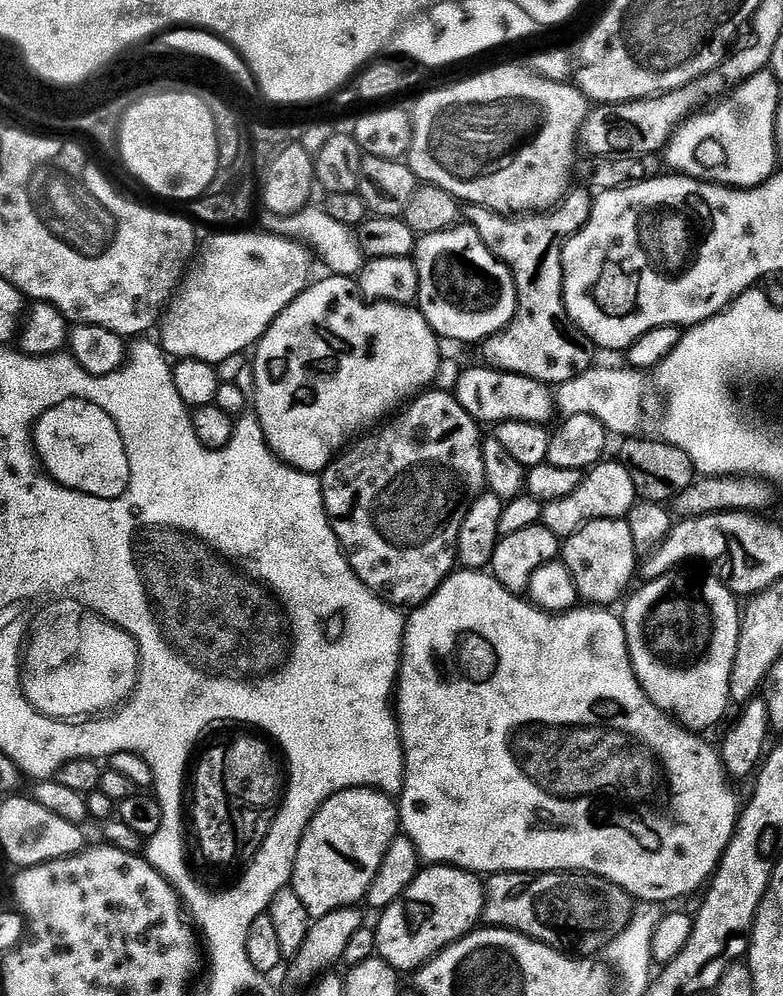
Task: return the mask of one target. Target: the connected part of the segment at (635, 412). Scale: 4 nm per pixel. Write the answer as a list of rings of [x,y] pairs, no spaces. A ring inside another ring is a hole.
[[[593,366],[578,378],[559,385],[554,392],[555,407],[561,417],[592,415],[601,421],[609,433],[628,438],[637,431],[640,424],[640,380],[631,371],[611,372],[608,368]]]

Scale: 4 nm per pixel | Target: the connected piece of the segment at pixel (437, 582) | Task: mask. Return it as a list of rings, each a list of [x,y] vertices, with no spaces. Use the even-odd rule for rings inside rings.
[[[432,391],[417,395],[392,418],[397,420],[389,419],[383,425],[381,432],[373,431],[368,434],[373,436],[357,439],[319,477],[324,509],[354,574],[393,606],[423,604],[452,575],[457,567],[458,530],[462,530],[470,506],[486,488],[481,425],[456,401],[451,391]]]

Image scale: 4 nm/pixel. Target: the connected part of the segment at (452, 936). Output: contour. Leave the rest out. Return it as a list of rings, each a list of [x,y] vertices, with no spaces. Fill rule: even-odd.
[[[451,866],[425,867],[416,875],[414,882],[410,882],[402,898],[379,913],[380,924],[375,925],[376,950],[379,959],[385,960],[391,968],[401,974],[415,973],[435,956],[439,956],[444,949],[457,944],[463,936],[473,931],[481,923],[483,915],[484,884],[477,873],[466,872],[463,868]]]

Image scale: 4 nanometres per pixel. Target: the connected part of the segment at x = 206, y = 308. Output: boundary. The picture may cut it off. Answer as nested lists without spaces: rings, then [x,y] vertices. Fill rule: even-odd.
[[[224,230],[213,235],[216,237],[205,248],[203,245],[200,265],[198,260],[185,275],[178,295],[171,301],[170,310],[165,311],[158,325],[159,343],[169,357],[223,365],[223,360],[246,351],[248,347],[249,351],[260,341],[271,324],[313,283],[314,256],[301,241],[263,230],[244,231],[248,230]]]

